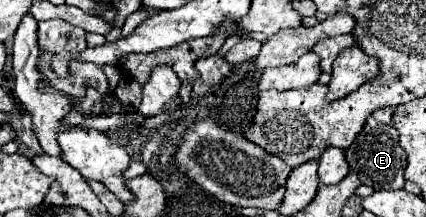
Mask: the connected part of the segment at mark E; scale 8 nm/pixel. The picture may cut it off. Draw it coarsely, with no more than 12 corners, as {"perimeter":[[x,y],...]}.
{"perimeter":[[369,117],[345,155],[375,191],[401,189],[399,133]]}

